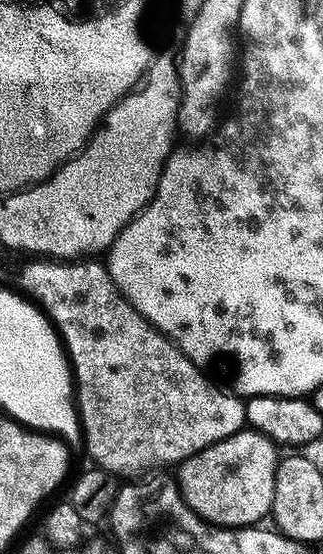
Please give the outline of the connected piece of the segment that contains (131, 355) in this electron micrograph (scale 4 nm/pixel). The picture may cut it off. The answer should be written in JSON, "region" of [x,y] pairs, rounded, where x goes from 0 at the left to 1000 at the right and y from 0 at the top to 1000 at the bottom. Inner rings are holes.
{"region":[[[111,464],[62,489],[59,523],[118,549],[173,592],[229,679],[229,715],[257,778],[257,812],[325,850],[433,850],[492,836],[557,839],[594,819],[731,783],[759,769],[759,722],[641,684],[486,590],[437,572],[375,532],[331,480],[285,464],[176,471]]]}

